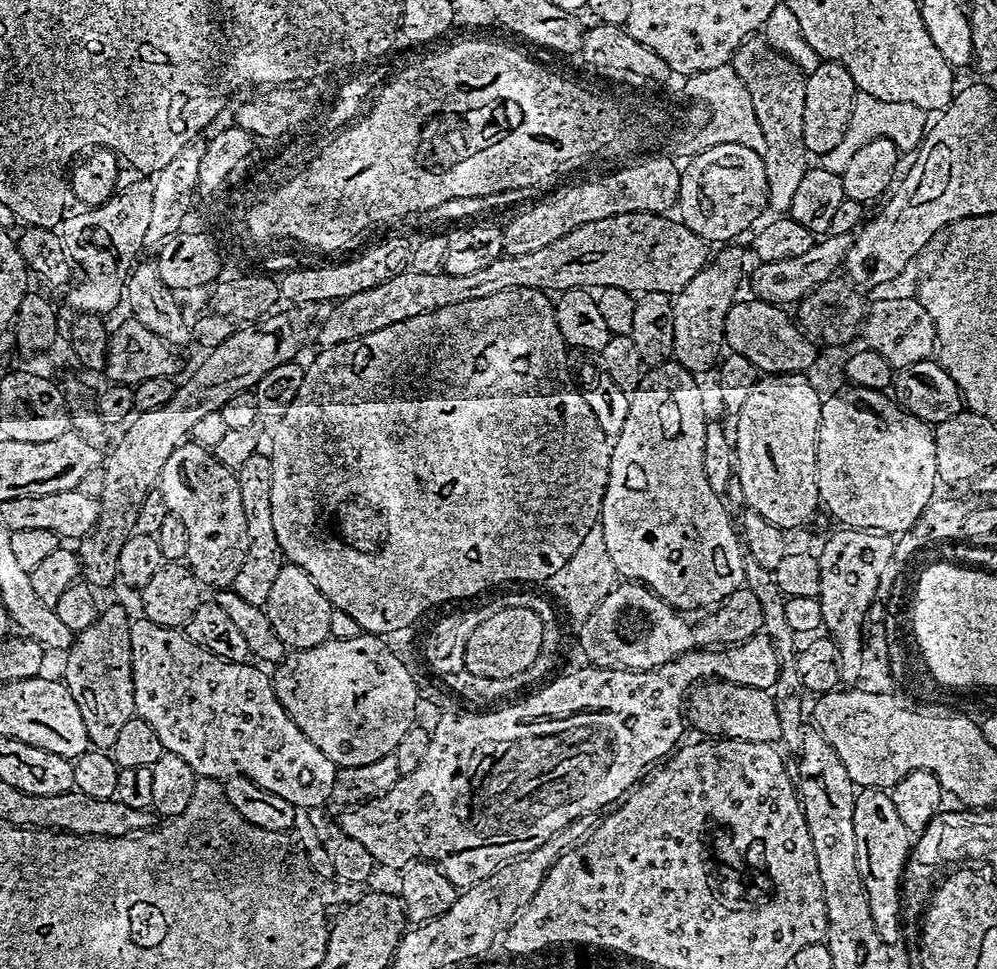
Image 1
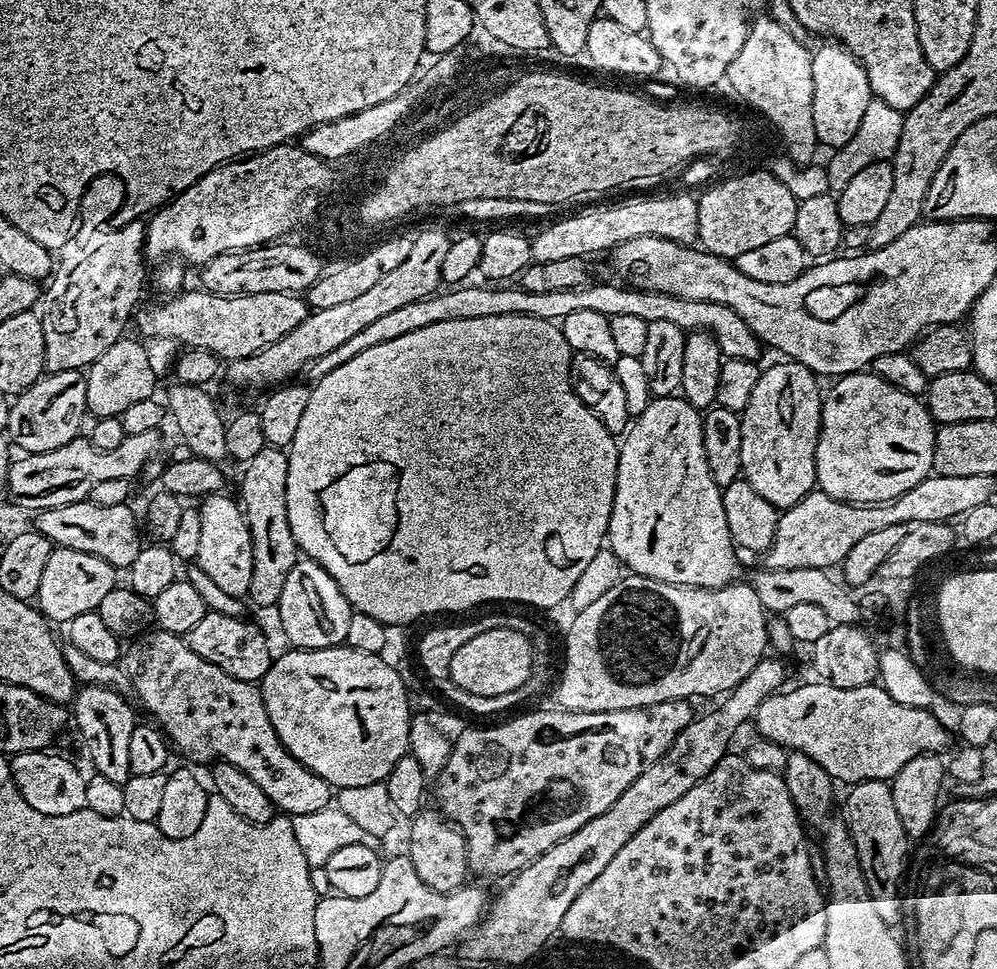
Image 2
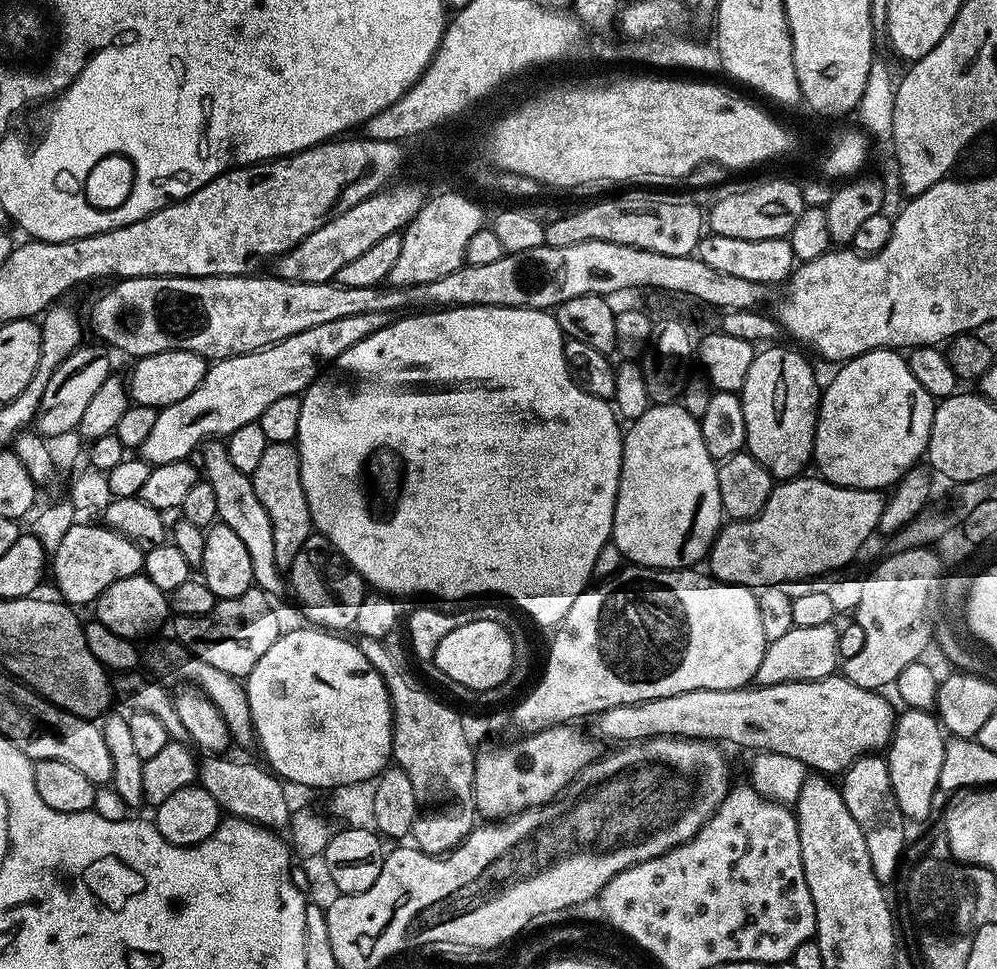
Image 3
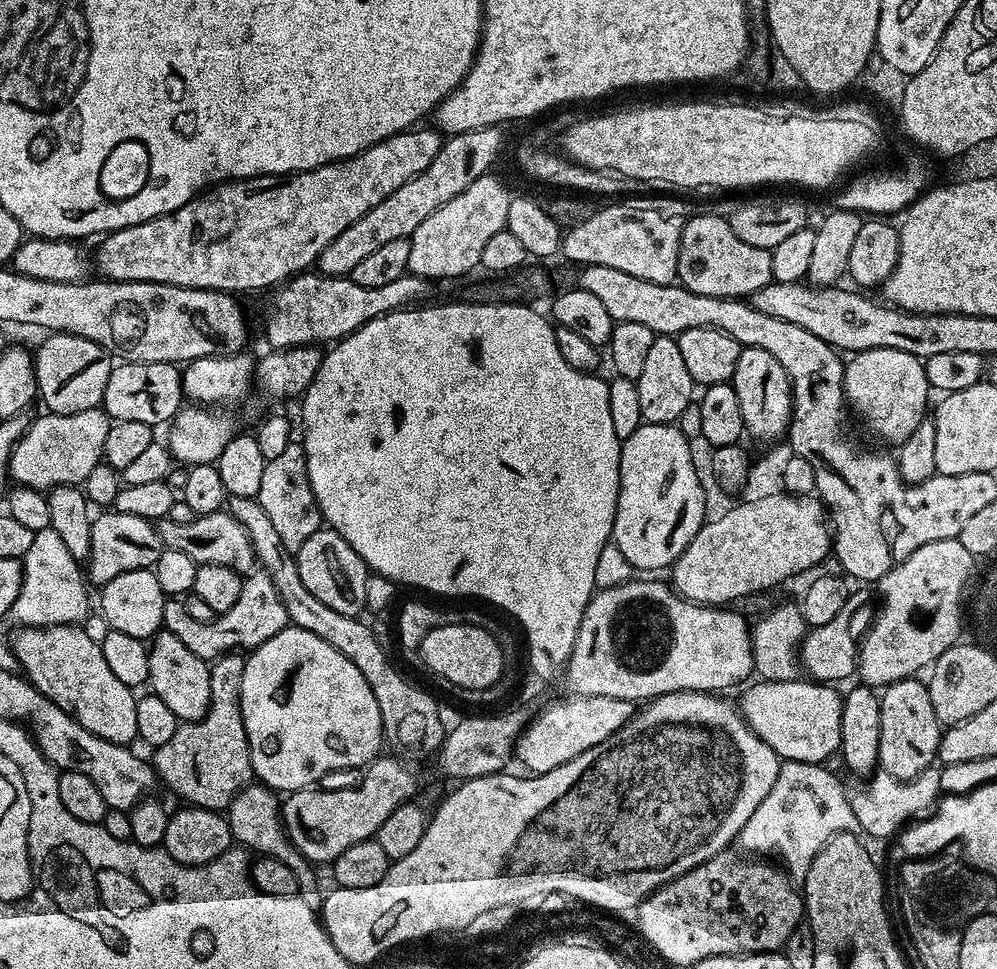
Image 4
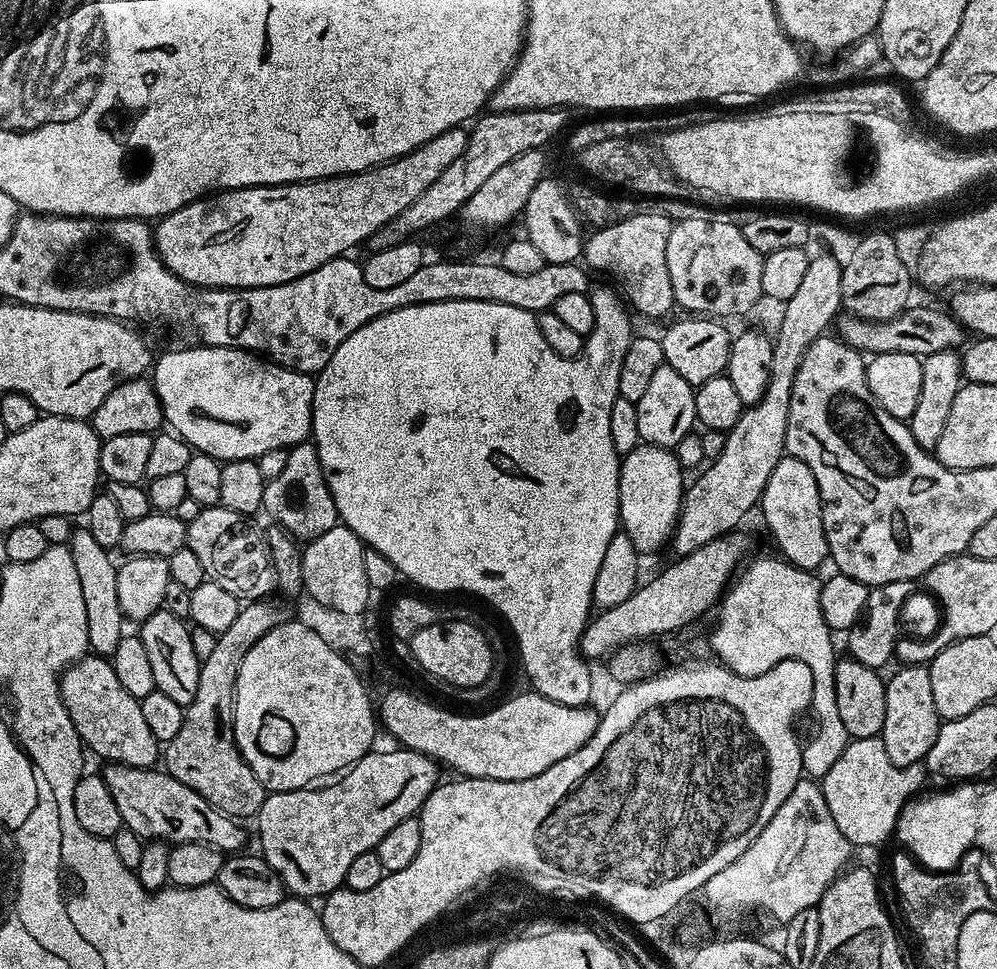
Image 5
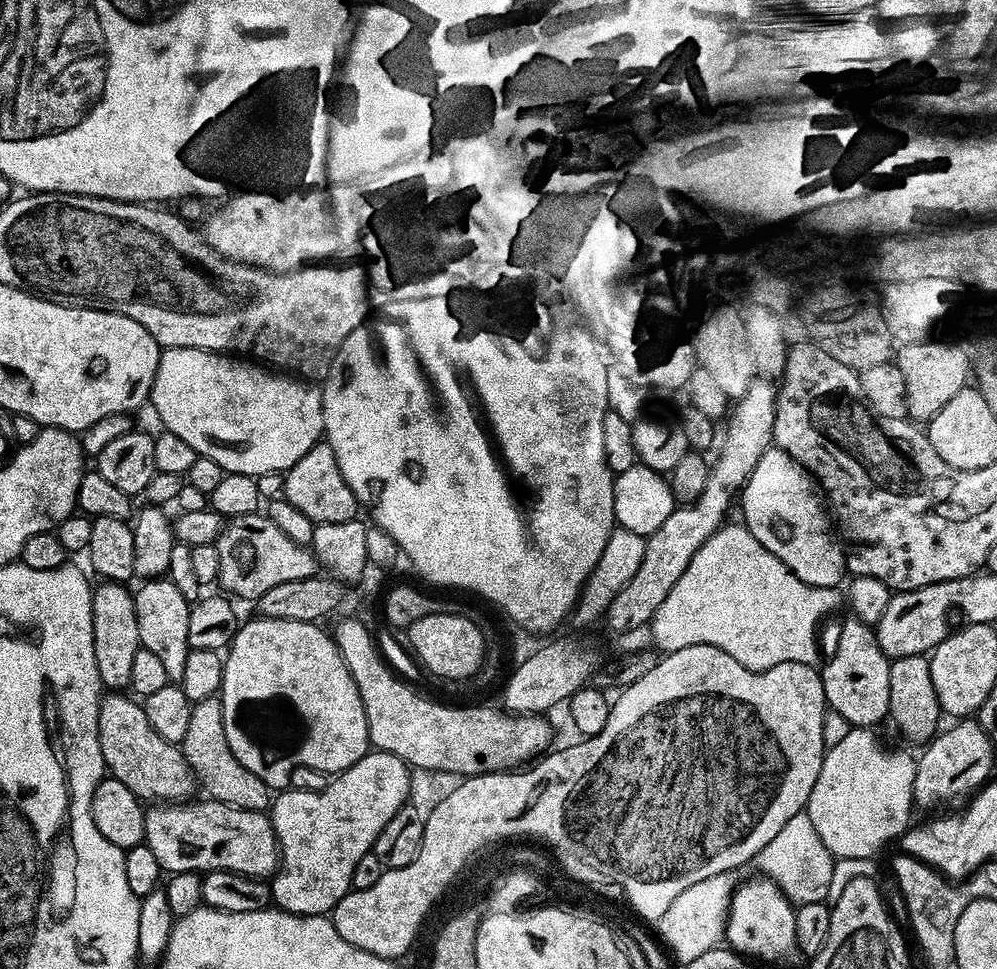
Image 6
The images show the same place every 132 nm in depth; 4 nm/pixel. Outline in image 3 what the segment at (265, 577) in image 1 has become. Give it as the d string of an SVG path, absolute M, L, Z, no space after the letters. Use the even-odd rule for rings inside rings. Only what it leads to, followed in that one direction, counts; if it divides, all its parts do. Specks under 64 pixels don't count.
M295 443L268 444L258 468L250 475L254 494L258 494L258 502L262 502L266 514L270 514L270 526L274 526L274 558L281 570L291 569L298 550L302 550L302 542L314 532L310 506L306 506L306 490L302 490L300 452Z

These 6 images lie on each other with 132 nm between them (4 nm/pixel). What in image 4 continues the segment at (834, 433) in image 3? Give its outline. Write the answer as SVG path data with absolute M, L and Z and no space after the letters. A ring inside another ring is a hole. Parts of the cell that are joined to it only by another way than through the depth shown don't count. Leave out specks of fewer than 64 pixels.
M866 350L855 353L844 366L844 398L853 413L856 412L868 423L868 428L876 436L884 440L899 442L914 434L914 426L926 419L924 407L928 404L930 389L924 373L924 360L914 354L906 354L902 350Z

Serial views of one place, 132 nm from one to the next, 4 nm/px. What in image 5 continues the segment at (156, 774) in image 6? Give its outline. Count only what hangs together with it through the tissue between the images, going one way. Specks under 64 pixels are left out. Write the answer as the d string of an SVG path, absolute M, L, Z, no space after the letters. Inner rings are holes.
M86 654L60 677L62 702L78 730L85 749L97 752L104 762L125 764L135 768L153 767L161 759L162 744L150 734L142 718L140 701L122 687L114 674L111 659L97 654Z

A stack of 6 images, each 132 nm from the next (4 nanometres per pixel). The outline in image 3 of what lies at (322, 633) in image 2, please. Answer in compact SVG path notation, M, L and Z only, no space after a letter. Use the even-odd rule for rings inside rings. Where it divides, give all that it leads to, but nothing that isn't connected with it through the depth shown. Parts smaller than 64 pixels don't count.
M313 534L302 542L302 550L298 550L298 558L294 558L292 563L290 592L304 607L304 616L308 619L305 621L309 625L340 634L345 631L343 628L351 629L355 625L362 598L366 595L366 582L344 561L326 537Z

